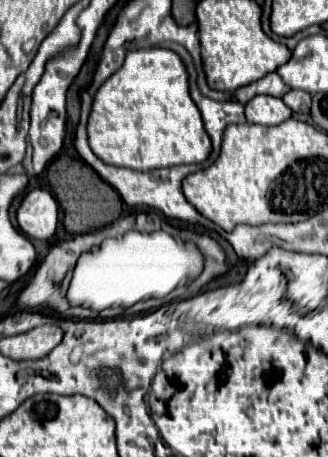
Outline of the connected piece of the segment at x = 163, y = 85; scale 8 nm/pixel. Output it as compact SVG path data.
M135 49L129 51L121 69L117 69L95 93L91 115L87 121L89 147L101 161L135 171L149 171L155 167L203 163L211 153L211 139L203 129L201 113L189 97L187 71L179 55L169 49Z

